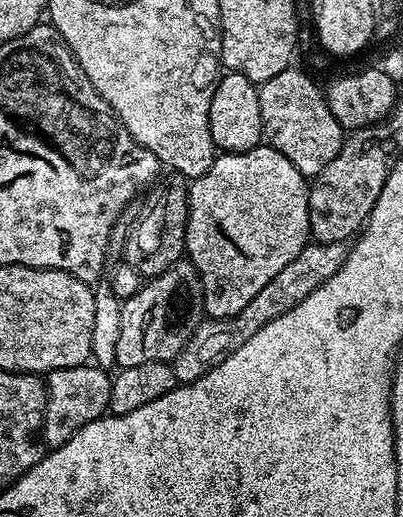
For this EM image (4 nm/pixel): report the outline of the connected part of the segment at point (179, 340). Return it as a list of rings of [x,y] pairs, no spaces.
[[[179,261],[162,275],[155,275],[149,281],[143,282],[138,292],[123,302],[115,364],[124,368],[144,365],[148,361],[170,363],[202,324],[203,305],[200,273],[189,261]]]

